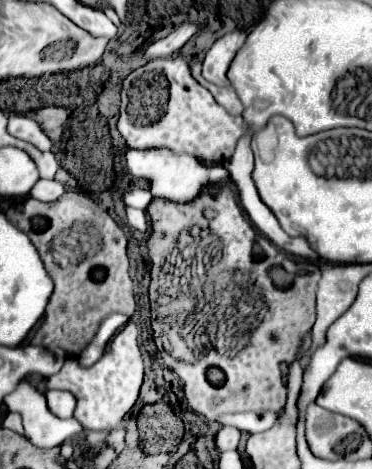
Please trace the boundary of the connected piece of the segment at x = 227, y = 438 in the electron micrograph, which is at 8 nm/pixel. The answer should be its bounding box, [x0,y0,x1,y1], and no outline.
[215,426,239,452]

